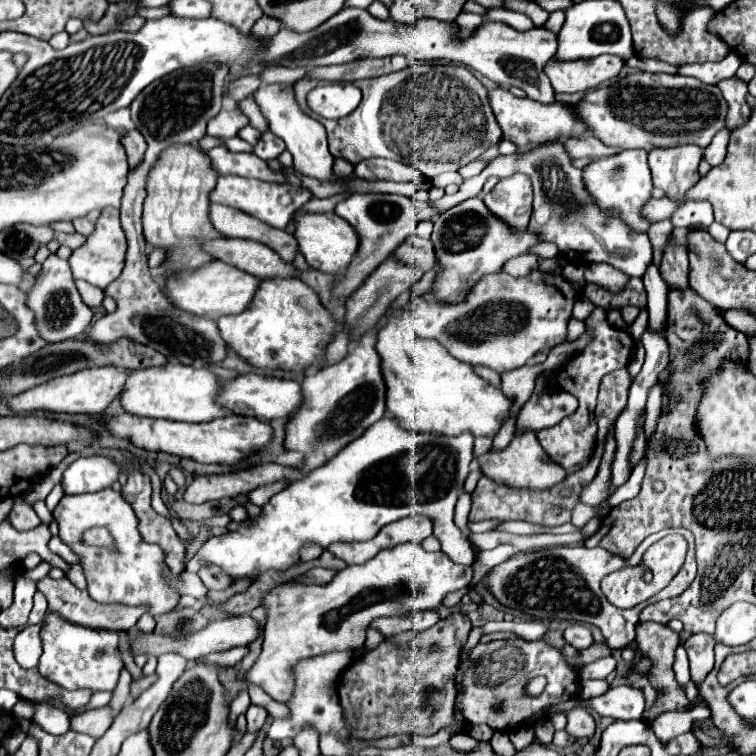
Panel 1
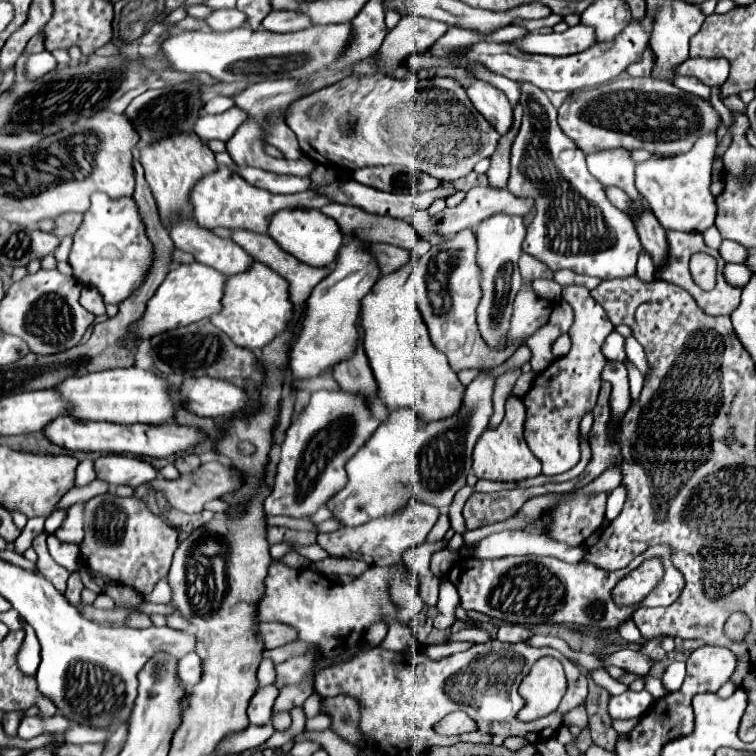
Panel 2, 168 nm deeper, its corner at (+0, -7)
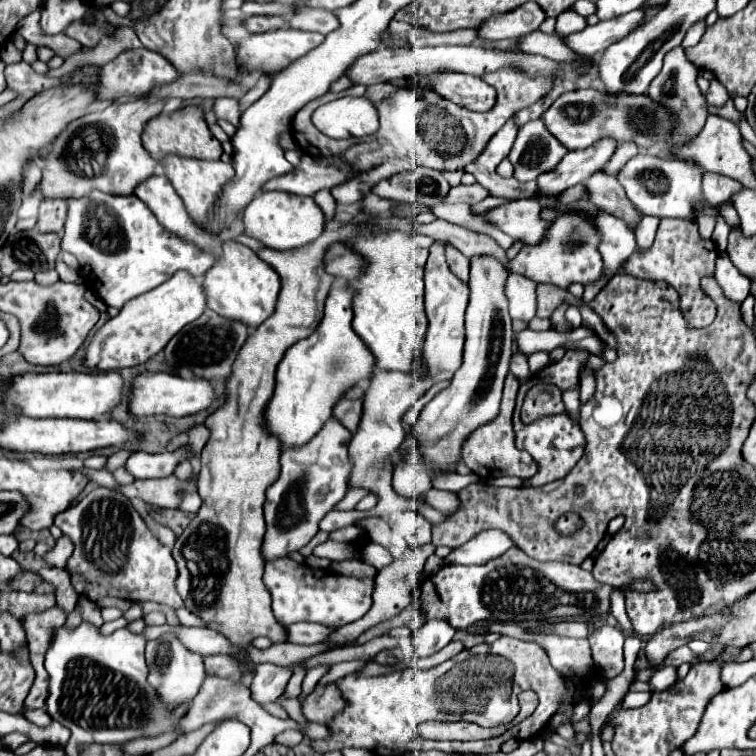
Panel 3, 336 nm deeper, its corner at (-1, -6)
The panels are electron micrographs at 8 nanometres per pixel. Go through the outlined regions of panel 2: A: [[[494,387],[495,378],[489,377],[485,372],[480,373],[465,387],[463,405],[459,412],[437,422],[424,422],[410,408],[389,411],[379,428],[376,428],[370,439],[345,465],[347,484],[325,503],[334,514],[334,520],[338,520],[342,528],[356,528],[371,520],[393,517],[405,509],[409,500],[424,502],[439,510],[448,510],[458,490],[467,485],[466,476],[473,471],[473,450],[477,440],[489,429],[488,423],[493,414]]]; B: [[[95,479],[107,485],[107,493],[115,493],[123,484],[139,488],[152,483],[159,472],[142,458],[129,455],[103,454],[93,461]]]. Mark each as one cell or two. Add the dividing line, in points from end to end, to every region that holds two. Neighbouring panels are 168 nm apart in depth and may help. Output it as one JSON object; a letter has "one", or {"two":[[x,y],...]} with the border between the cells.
{"A":"one","B":"one"}

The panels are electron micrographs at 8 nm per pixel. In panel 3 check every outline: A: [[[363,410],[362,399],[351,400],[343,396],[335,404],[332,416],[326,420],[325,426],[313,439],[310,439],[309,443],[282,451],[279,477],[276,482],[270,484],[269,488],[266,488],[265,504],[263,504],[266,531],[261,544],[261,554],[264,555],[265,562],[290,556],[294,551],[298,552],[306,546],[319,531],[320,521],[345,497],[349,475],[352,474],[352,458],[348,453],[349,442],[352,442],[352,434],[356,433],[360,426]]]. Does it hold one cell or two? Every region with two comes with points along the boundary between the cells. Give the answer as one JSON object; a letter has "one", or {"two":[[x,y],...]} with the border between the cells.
{"A":{"two":[[332,415],[342,424],[352,433]]}}

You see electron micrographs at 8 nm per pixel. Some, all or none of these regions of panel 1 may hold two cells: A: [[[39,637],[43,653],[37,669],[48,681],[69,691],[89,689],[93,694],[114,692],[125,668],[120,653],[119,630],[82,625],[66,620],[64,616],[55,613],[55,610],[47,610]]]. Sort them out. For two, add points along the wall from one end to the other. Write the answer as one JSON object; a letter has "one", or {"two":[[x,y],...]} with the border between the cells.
{"A":"one"}

